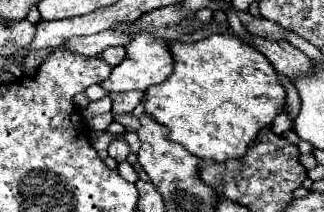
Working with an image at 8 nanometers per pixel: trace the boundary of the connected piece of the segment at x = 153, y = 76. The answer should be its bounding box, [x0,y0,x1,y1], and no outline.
[100,34,172,92]

